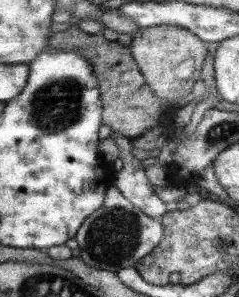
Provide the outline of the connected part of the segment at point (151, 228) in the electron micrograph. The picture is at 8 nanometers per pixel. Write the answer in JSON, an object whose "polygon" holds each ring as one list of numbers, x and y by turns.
{"polygon":[[112,185,107,189,106,201,102,208,88,216,79,228,75,239,79,243,77,256,90,267,116,273,124,267,133,267,139,259,148,255,160,243,163,225,158,218,148,217,136,209]]}

